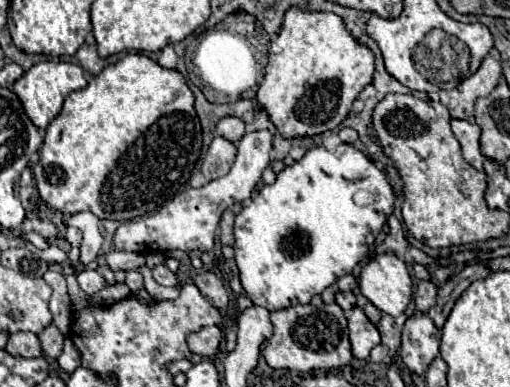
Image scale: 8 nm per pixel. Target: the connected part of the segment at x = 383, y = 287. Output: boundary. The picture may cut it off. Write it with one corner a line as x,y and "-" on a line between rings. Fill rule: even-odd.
376,255
360,273
362,295
380,311
396,317
402,315
412,299
412,279
404,261
396,255

